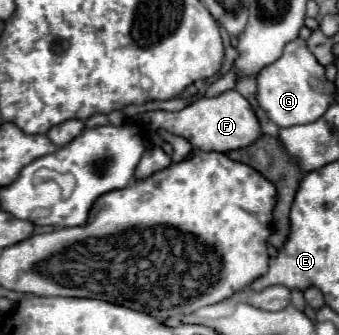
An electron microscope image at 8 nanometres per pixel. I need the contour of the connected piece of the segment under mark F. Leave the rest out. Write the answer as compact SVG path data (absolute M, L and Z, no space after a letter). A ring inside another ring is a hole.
M228 90L216 98L200 98L180 112L162 112L162 110L160 112L146 112L140 116L140 120L144 120L150 130L164 128L172 134L184 136L196 150L230 152L230 150L250 146L262 134L254 108L236 90Z

